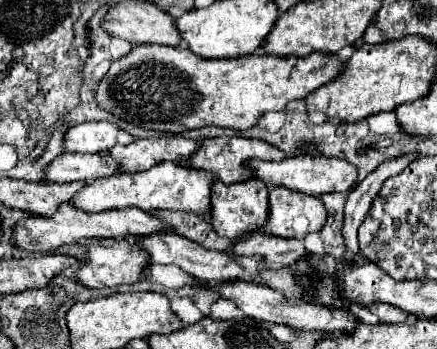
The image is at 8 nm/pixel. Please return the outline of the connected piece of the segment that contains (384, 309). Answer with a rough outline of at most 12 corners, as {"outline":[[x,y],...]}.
{"outline":[[387,303],[369,305],[383,323],[415,325],[417,317]]}

